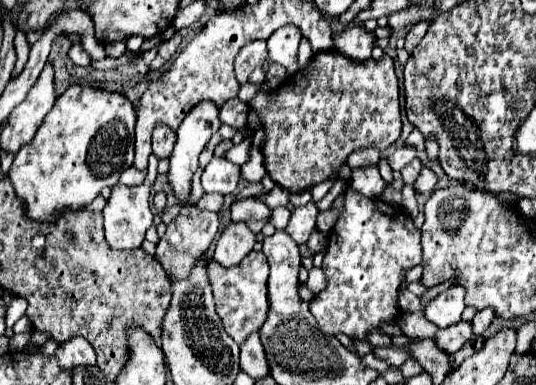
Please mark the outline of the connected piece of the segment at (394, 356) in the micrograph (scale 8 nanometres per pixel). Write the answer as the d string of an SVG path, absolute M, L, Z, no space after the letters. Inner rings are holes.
M391 346L391 348L375 348L373 354L379 356L381 360L385 360L389 366L395 366L395 368L399 368L401 364L405 364L407 360L413 358L407 348L397 348L397 346Z

